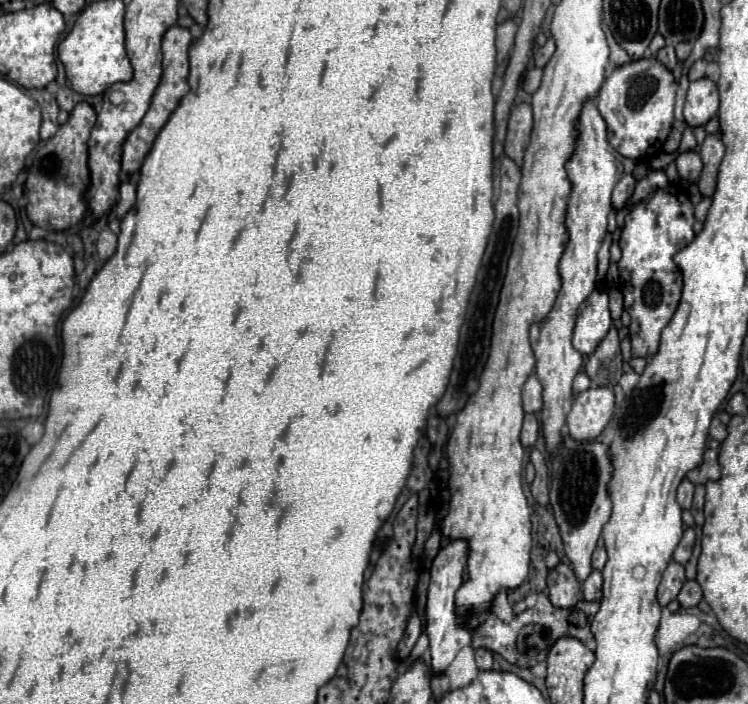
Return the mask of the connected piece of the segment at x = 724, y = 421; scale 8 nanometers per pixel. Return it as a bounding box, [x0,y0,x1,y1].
[710,411,730,441]

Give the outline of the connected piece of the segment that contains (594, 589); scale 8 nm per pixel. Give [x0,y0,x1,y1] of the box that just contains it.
[582,571,602,601]

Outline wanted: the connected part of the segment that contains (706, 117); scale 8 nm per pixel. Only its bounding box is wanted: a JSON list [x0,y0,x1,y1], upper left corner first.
[684,77,718,127]

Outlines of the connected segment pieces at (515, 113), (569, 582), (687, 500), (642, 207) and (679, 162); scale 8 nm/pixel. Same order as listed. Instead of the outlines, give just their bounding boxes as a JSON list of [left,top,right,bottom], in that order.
[[504,103,532,167],[548,563,580,607],[678,479,694,509],[618,184,694,357],[676,151,702,185]]

